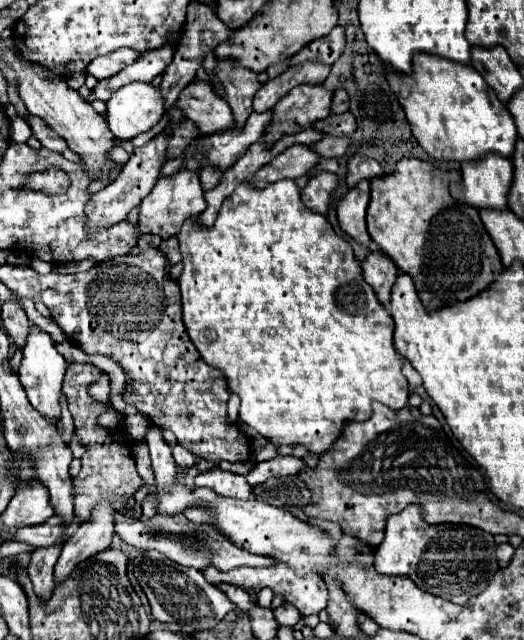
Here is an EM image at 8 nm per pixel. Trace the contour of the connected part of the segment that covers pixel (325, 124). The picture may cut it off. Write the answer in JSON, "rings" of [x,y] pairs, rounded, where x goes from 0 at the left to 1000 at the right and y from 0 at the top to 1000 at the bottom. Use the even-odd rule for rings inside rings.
{"rings":[[[656,175],[656,178],[630,178],[626,184],[611,188],[599,194],[603,200],[618,203],[622,209],[637,209],[637,213],[660,213],[672,209],[679,203],[679,184],[672,181],[672,175]]]}

